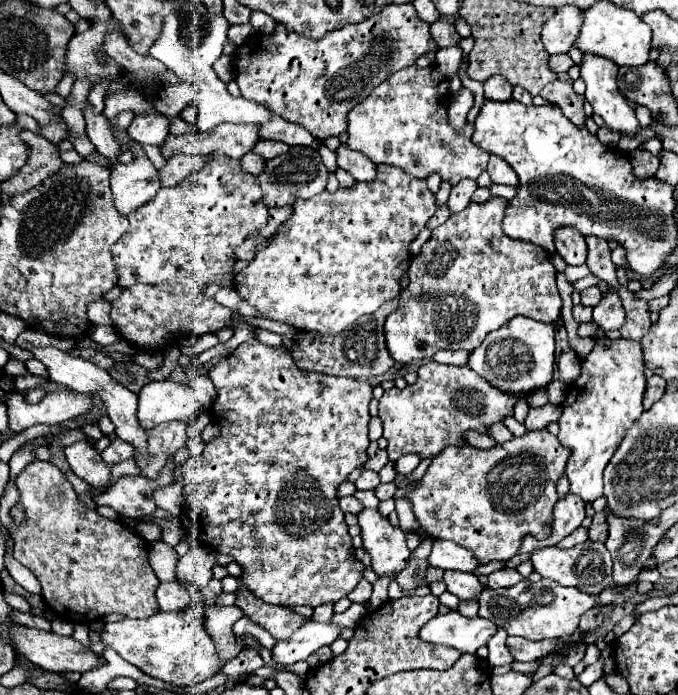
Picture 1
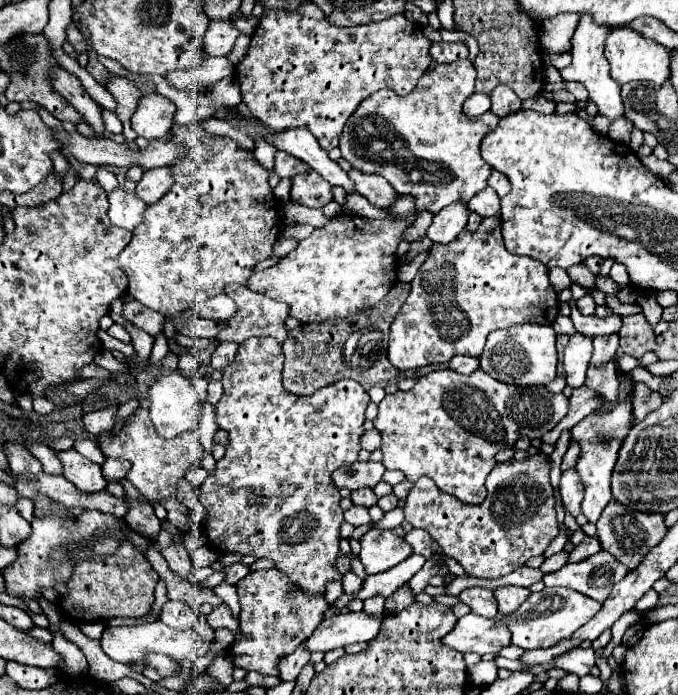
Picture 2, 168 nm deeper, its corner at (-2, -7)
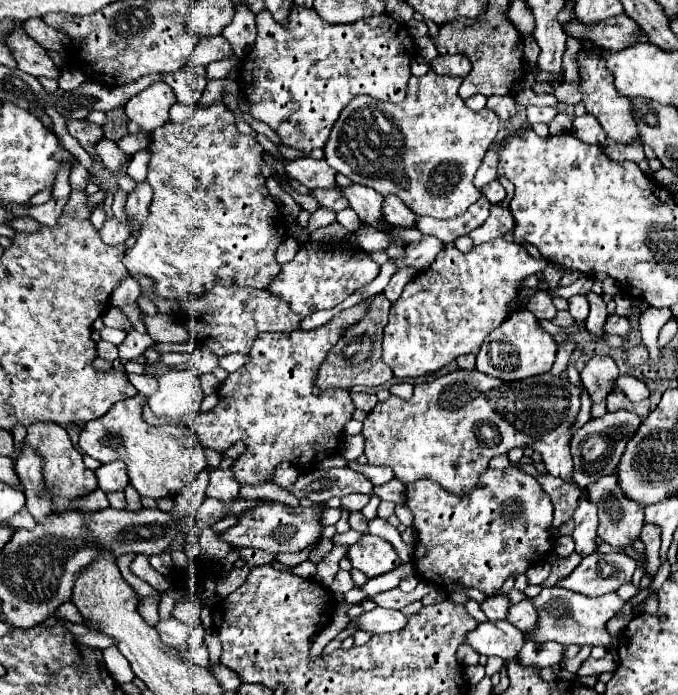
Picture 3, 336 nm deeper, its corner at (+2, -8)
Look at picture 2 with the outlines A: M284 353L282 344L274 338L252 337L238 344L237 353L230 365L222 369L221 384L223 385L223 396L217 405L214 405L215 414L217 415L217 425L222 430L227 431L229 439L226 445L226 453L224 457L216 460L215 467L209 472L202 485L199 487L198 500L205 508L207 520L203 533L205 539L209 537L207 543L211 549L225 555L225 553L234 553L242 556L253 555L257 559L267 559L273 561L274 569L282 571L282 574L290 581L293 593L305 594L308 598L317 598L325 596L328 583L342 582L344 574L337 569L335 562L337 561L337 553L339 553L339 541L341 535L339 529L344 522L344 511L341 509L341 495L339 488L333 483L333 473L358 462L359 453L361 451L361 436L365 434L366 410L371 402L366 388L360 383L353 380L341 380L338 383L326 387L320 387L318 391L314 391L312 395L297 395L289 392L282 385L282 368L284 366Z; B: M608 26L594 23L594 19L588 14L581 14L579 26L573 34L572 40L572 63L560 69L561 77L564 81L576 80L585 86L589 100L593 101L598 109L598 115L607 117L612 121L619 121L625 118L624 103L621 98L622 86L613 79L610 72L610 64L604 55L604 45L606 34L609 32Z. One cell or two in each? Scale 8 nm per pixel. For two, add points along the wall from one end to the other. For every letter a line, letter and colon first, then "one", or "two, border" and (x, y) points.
A: one
B: one

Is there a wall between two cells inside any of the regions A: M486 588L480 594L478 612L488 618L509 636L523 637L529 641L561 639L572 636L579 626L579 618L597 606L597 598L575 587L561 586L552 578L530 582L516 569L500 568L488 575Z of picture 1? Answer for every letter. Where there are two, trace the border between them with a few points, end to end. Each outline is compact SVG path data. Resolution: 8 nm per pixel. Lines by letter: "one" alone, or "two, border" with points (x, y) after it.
A: two, border (523, 579), (510, 587), (486, 588)

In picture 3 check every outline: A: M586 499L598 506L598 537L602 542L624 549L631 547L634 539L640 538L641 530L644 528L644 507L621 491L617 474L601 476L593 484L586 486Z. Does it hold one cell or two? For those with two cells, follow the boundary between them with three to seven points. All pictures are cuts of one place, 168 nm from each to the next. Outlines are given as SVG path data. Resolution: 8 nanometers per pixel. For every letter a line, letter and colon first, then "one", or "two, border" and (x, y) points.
A: one

